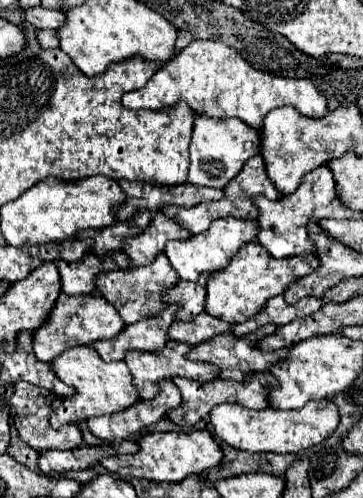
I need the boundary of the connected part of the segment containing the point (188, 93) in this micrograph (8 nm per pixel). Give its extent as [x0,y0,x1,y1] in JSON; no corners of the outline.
[123,41,327,129]

